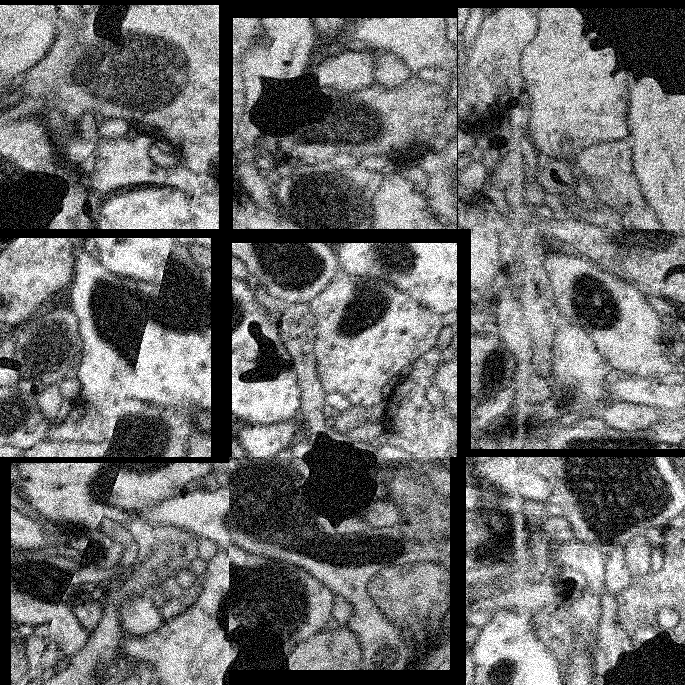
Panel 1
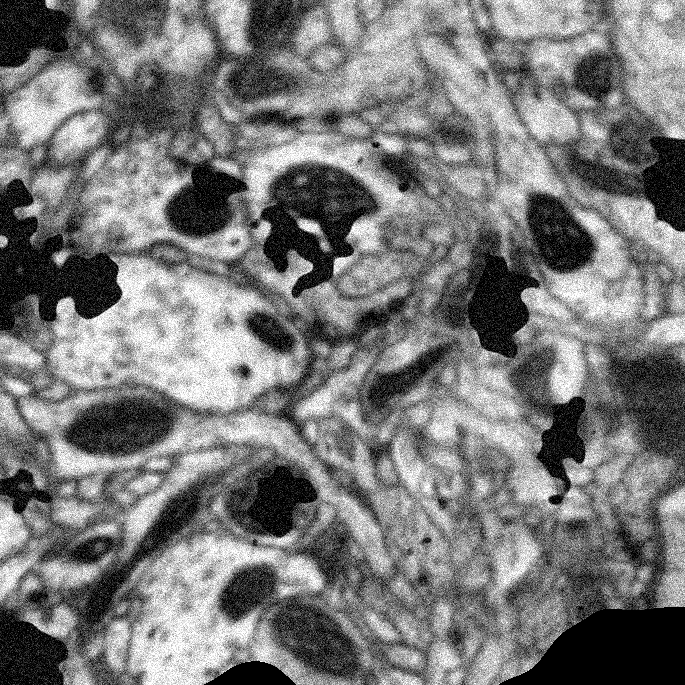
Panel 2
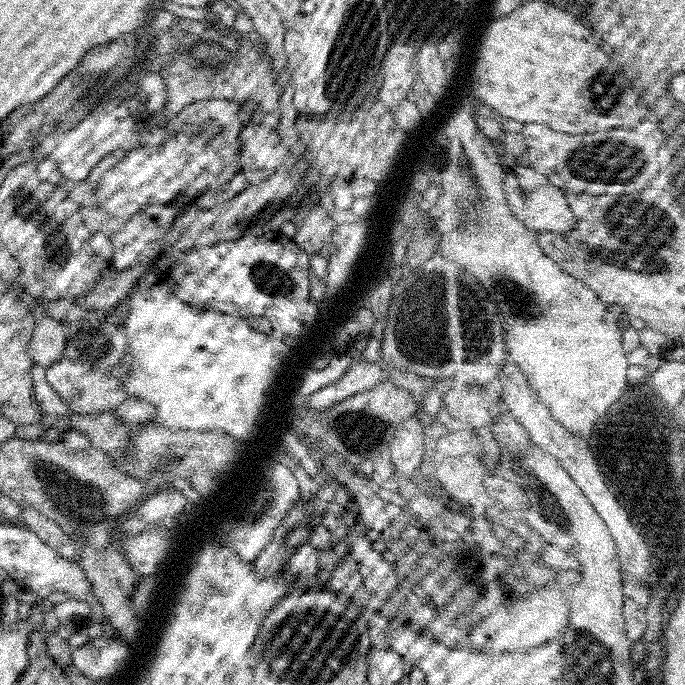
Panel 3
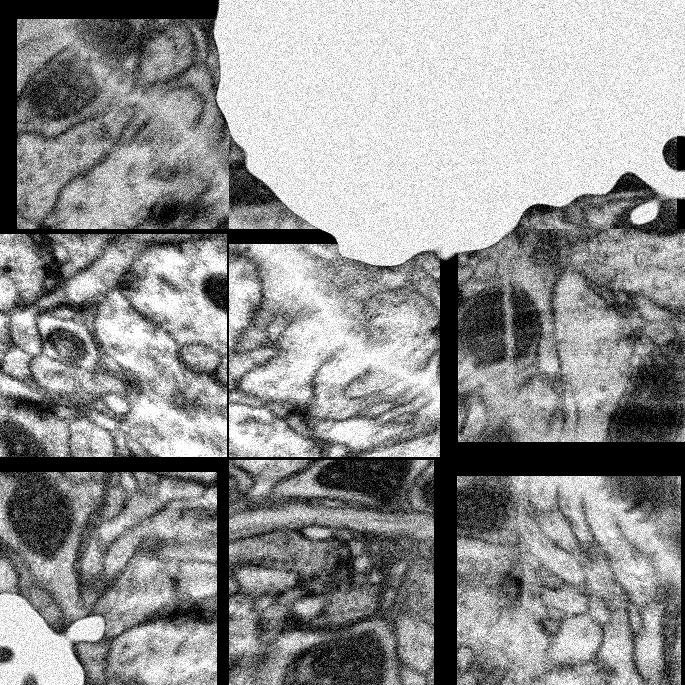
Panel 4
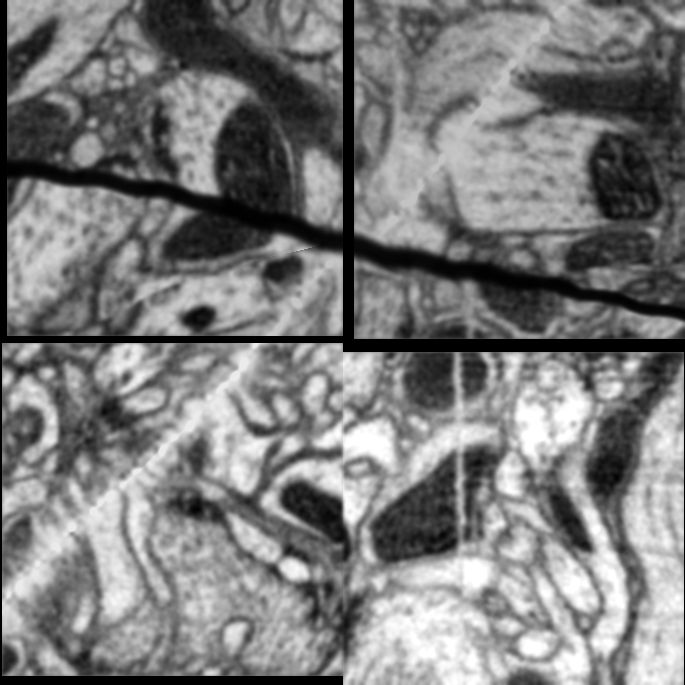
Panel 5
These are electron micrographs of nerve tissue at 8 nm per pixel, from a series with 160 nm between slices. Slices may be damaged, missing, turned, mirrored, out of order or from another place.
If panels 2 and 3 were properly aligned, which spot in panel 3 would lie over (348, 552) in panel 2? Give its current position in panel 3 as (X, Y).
(341, 550)

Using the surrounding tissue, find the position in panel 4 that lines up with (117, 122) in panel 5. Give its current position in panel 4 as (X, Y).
(206, 28)

